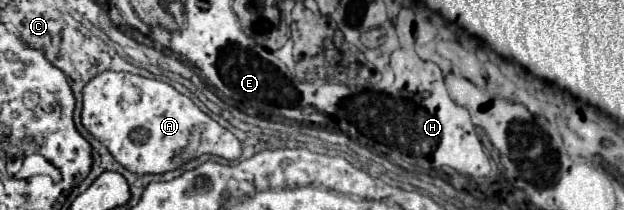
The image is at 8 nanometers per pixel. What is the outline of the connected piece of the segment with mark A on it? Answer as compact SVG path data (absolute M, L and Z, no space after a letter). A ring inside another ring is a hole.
M106 70L94 76L82 88L82 124L96 140L108 148L118 164L134 174L164 174L202 154L216 154L226 160L238 160L242 154L240 140L208 114L204 114L188 96L180 94L162 80L136 76L130 72Z

